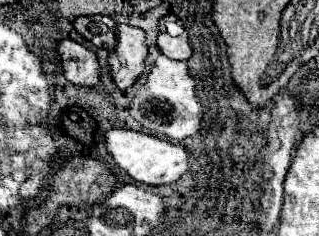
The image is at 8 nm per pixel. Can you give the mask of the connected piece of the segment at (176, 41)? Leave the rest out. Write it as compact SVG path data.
M161 26L161 32L157 36L157 46L159 46L161 54L165 54L167 58L189 60L193 56L193 46L189 44L189 34L187 32L183 32L179 36L169 36L165 26Z

